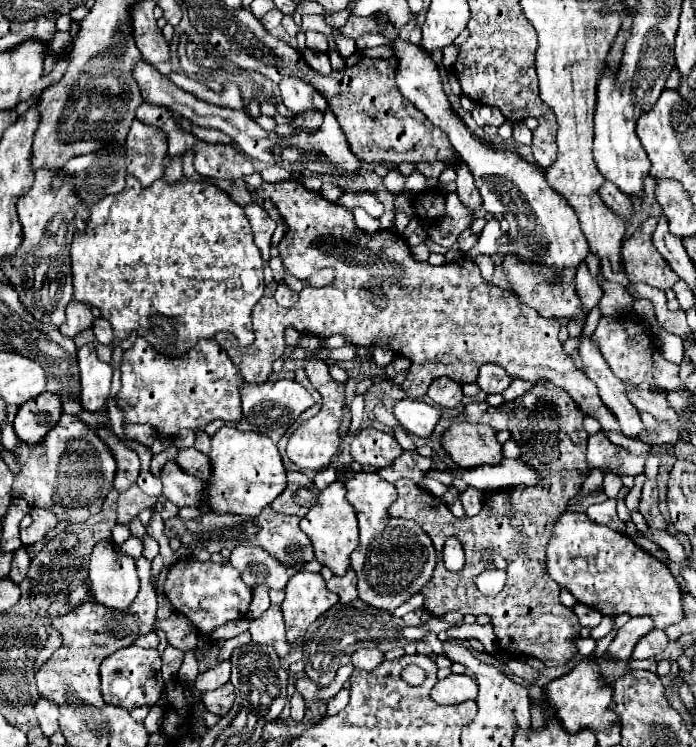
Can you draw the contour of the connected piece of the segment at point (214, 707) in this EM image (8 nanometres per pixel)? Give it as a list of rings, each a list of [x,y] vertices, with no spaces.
[[[225,683],[223,687],[215,689],[215,691],[205,691],[201,693],[201,703],[205,705],[207,711],[215,713],[215,715],[227,715],[231,705],[233,705],[233,685],[231,683]]]

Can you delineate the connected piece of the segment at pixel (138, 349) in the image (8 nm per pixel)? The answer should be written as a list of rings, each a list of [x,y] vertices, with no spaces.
[[[137,337],[133,347],[123,353],[121,383],[119,405],[125,411],[125,423],[149,423],[159,433],[177,435],[181,429],[203,431],[215,419],[241,421],[239,389],[243,377],[213,339],[201,339],[185,357],[169,359],[155,353],[143,337]]]

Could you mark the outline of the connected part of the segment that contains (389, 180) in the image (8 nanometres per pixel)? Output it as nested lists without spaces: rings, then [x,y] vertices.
[[[395,169],[395,171],[389,171],[389,173],[383,177],[385,187],[387,187],[389,191],[393,191],[393,193],[401,193],[405,181],[407,181],[407,177],[403,177],[401,173],[397,173],[397,169]]]

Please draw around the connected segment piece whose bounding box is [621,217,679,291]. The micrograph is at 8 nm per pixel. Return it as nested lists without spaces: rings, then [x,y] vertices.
[[[649,217],[641,227],[623,243],[621,259],[625,275],[631,283],[647,283],[657,289],[671,289],[679,279],[671,267],[661,259],[659,251],[651,245],[651,235],[657,227],[657,219]]]

